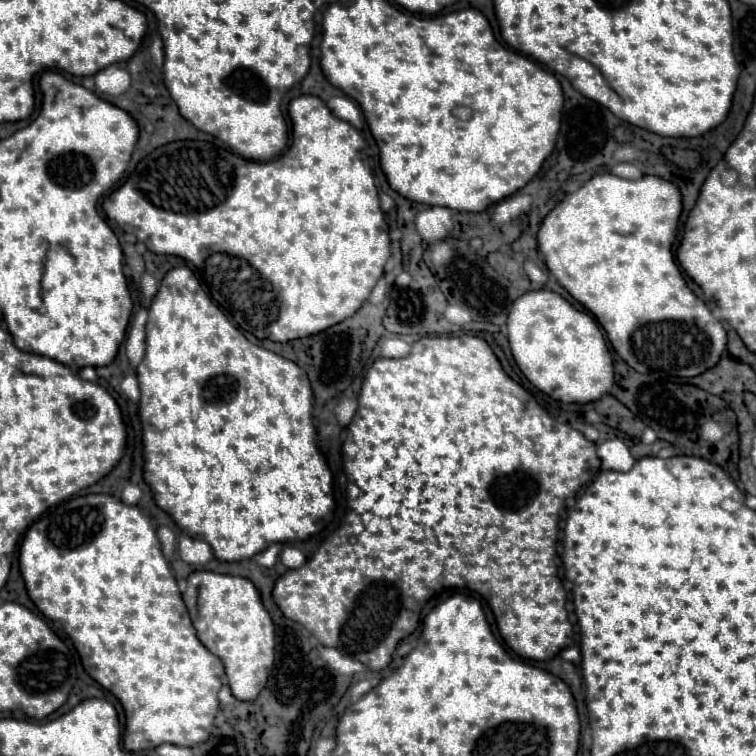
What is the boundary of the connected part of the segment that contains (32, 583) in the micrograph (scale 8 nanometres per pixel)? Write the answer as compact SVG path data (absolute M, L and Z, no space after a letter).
M80 495L80 497L72 497L60 505L50 507L24 535L24 541L20 545L20 571L28 589L30 599L38 605L38 609L54 621L60 621L64 631L70 635L70 639L74 641L76 651L80 653L82 665L88 671L88 675L92 679L96 679L102 687L106 687L108 691L112 691L124 711L126 711L126 733L124 733L124 747L128 751L150 751L162 743L174 743L174 745L184 745L184 747L192 747L196 743L208 741L210 733L214 731L214 719L216 713L220 709L218 703L218 691L224 685L224 665L220 661L220 657L216 657L214 653L210 653L198 639L196 629L192 625L192 619L188 615L188 609L182 601L182 595L178 591L176 579L172 575L172 569L168 565L168 561L162 555L162 547L160 541L156 537L156 529L152 527L150 519L132 505L122 503L118 497L114 495Z

